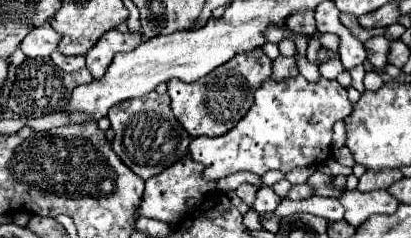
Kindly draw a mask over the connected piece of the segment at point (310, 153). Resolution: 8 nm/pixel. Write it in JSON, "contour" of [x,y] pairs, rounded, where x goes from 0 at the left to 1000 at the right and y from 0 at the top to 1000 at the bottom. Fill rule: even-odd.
{"contour":[[[735,315],[667,340],[652,332],[618,391],[618,441],[589,508],[535,576],[477,576],[462,601],[472,676],[501,693],[496,752],[530,761],[579,718],[637,735],[657,710],[686,727],[725,693],[774,693],[798,668],[808,618],[808,525],[852,483],[856,433],[842,374],[822,340],[774,332],[745,340]]]}

